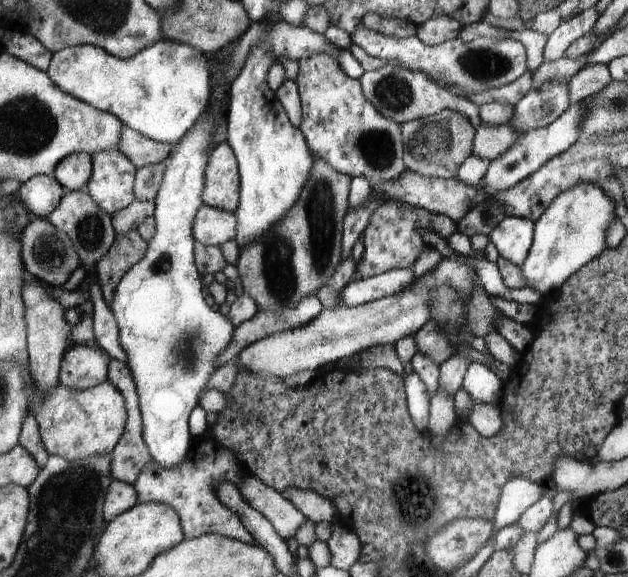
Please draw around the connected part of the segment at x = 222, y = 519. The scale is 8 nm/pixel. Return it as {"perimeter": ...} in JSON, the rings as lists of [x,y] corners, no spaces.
{"perimeter":[[[203,433],[192,438],[192,449],[185,462],[178,464],[176,468],[169,468],[150,460],[144,464],[133,486],[141,503],[156,502],[172,507],[181,518],[185,538],[194,539],[202,537],[202,534],[213,533],[255,544],[253,536],[242,523],[242,516],[218,498],[218,486],[222,486],[222,482],[239,488],[238,484],[245,481],[244,469],[241,455],[234,446],[219,444],[214,437]]]}

